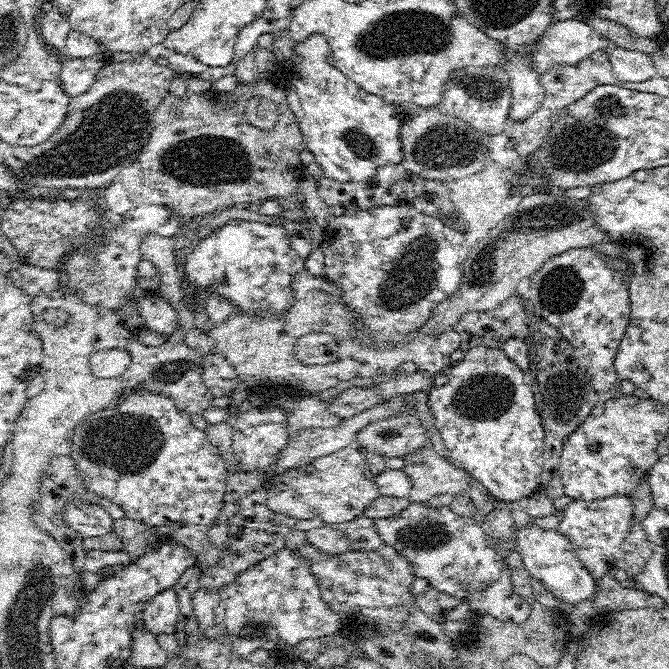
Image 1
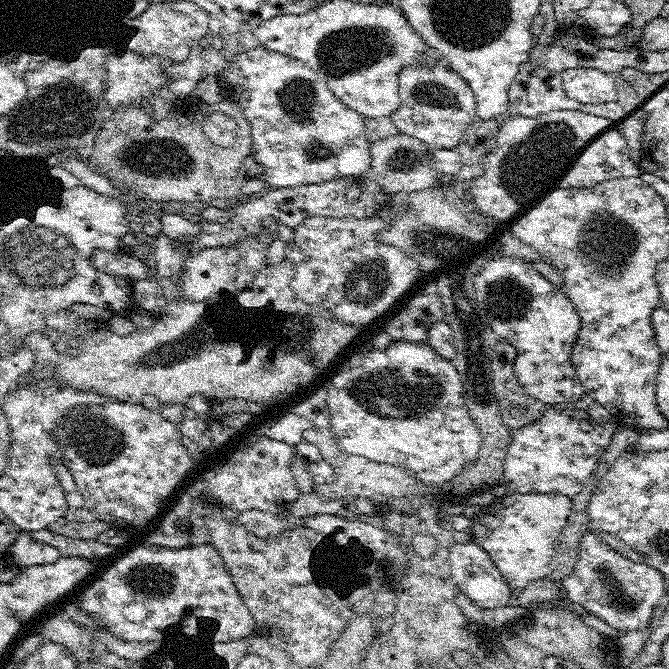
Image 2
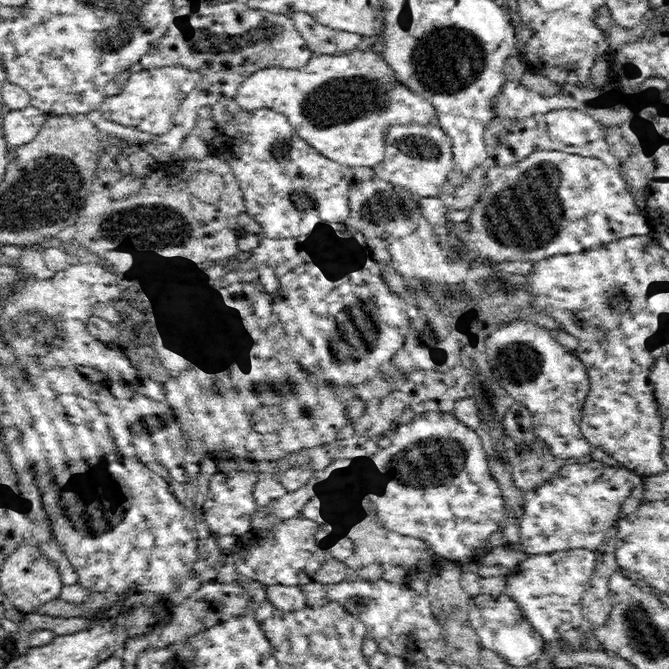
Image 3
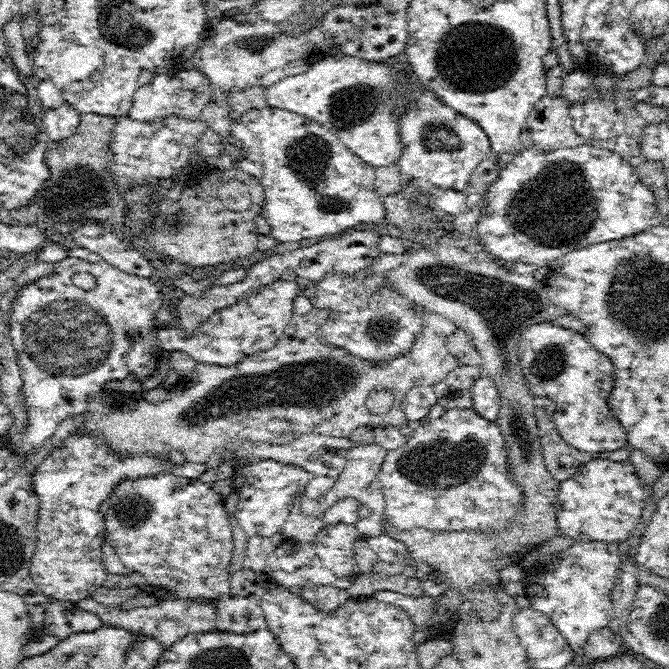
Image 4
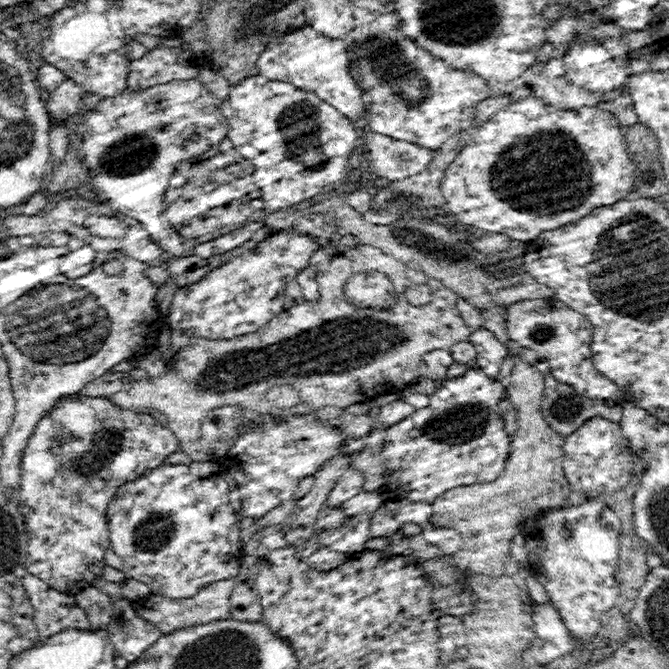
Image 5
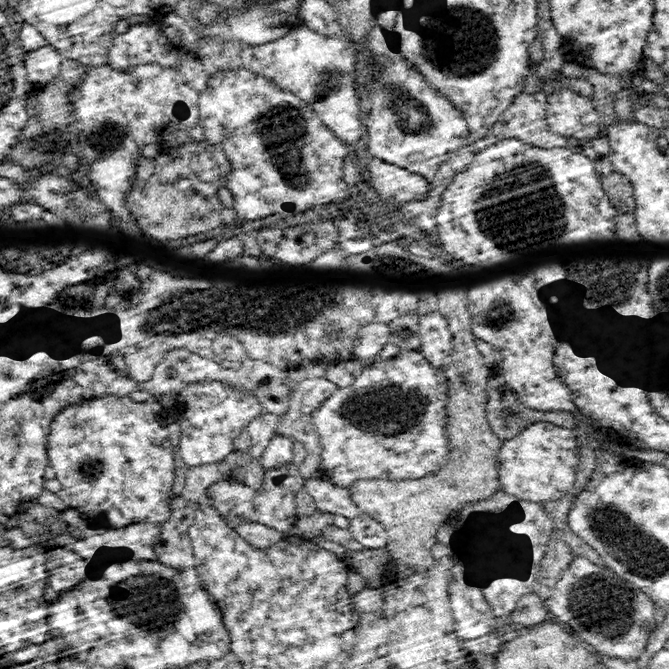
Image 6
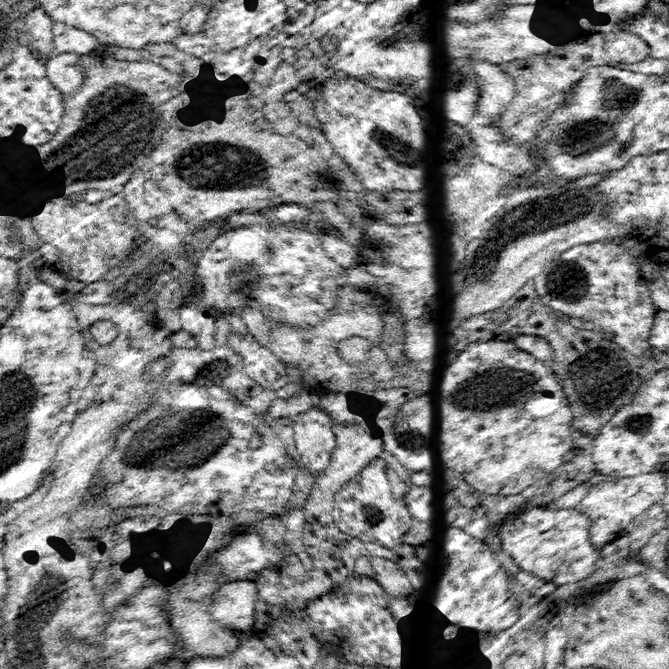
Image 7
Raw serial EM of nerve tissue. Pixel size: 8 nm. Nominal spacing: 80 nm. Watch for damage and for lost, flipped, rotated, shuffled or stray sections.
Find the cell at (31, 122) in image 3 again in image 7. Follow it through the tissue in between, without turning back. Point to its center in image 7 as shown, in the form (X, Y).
(63, 70)

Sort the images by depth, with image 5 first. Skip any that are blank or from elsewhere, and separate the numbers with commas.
5, 6, 4, 2, 3, 1, 7

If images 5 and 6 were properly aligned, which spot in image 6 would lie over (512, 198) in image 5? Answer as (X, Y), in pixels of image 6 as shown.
(493, 234)

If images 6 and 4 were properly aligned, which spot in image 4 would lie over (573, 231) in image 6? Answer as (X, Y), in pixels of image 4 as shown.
(608, 220)

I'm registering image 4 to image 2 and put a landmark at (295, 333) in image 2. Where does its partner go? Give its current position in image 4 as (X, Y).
(316, 382)

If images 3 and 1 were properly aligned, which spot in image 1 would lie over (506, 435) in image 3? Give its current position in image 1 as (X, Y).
(546, 372)

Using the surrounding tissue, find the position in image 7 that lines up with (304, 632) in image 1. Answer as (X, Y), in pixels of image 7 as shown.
(382, 667)

